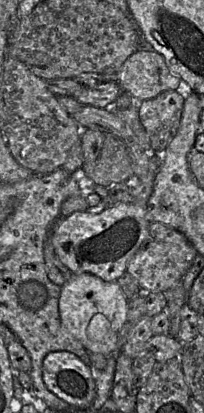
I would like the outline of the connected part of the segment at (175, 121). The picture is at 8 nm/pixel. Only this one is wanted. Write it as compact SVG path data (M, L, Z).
M166 91L137 104L140 121L153 151L165 151L180 126L185 98Z

